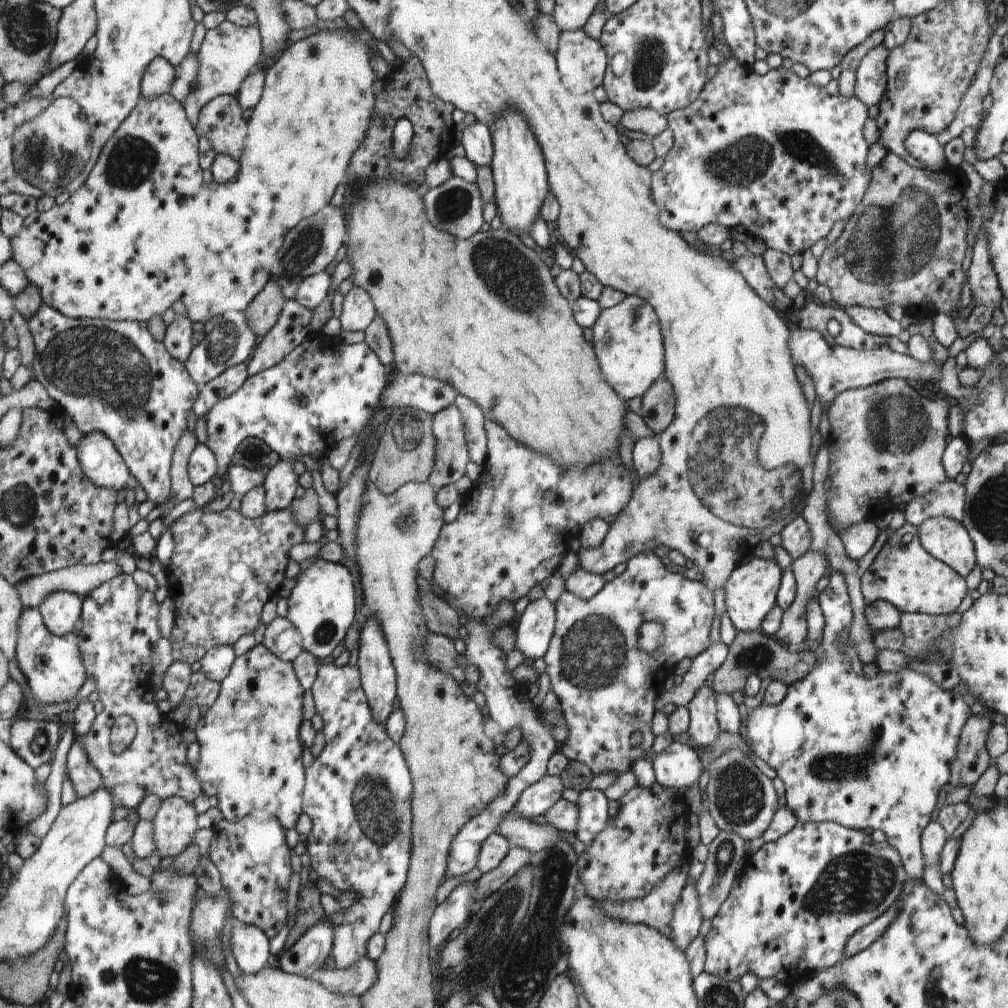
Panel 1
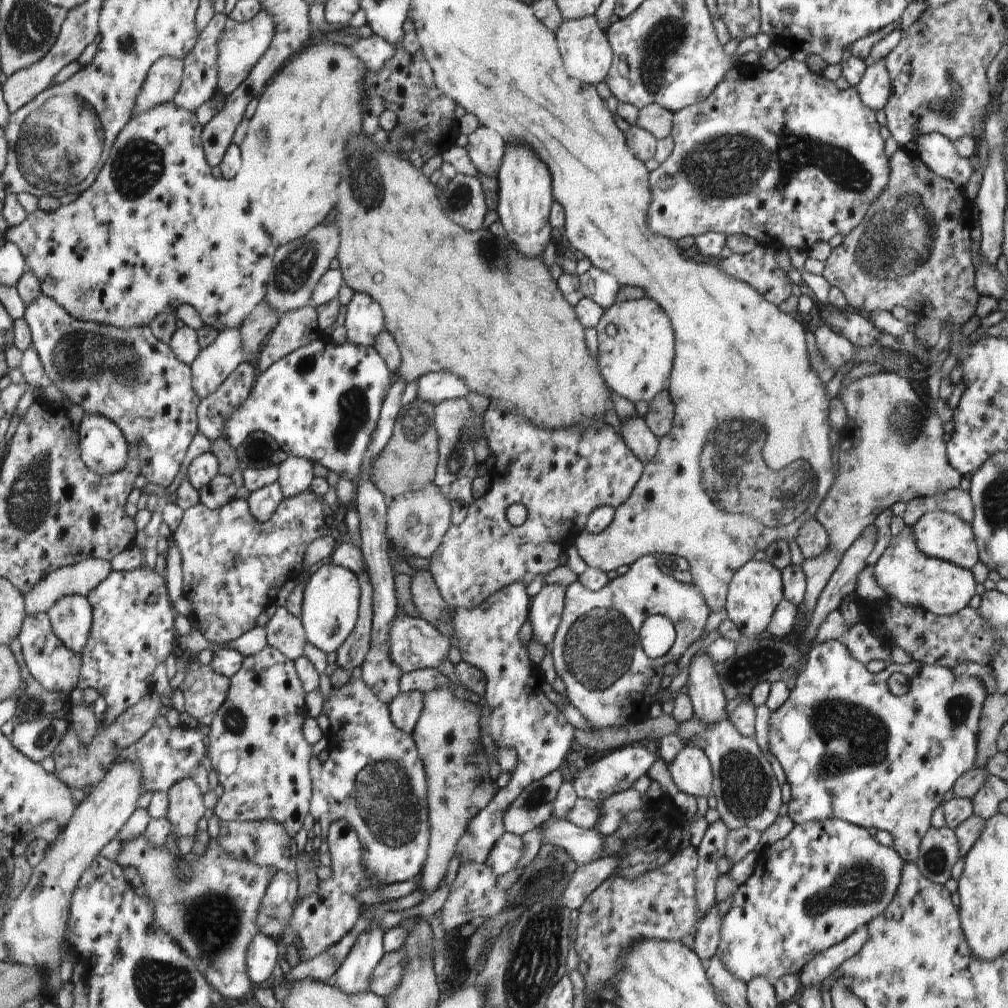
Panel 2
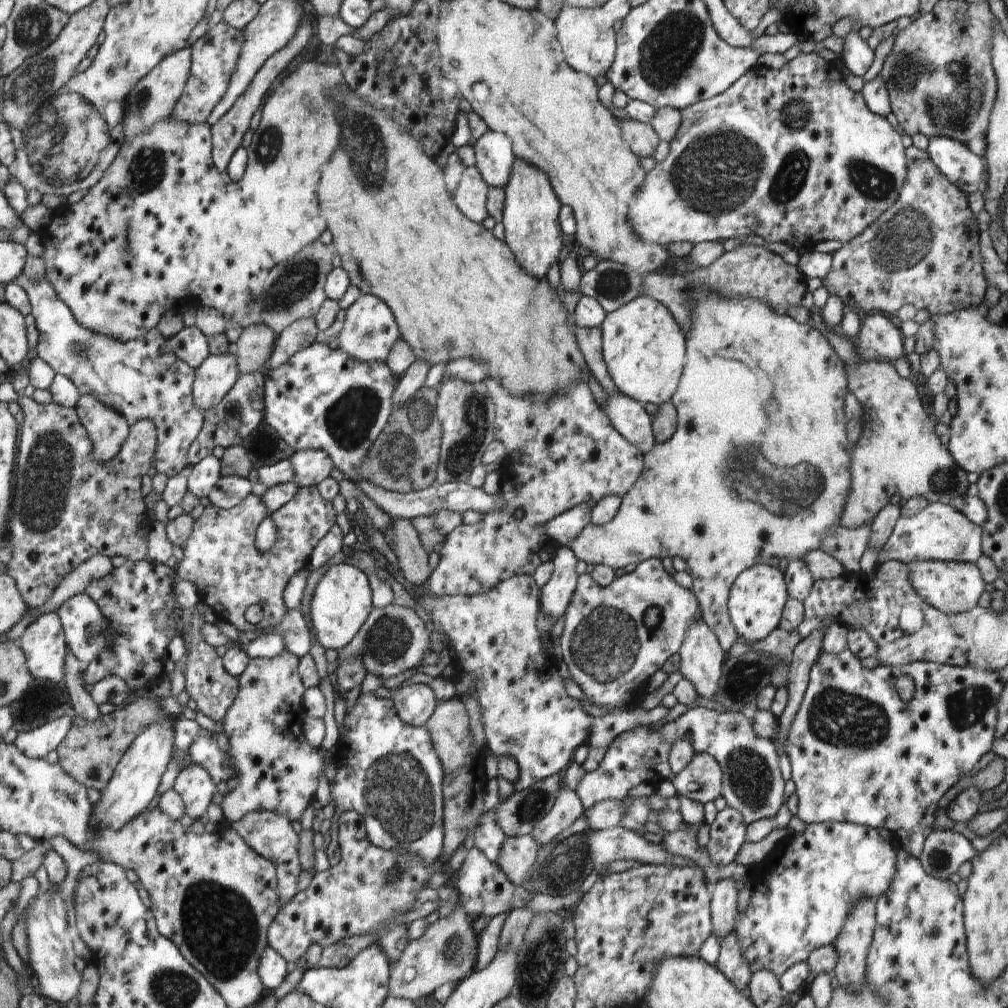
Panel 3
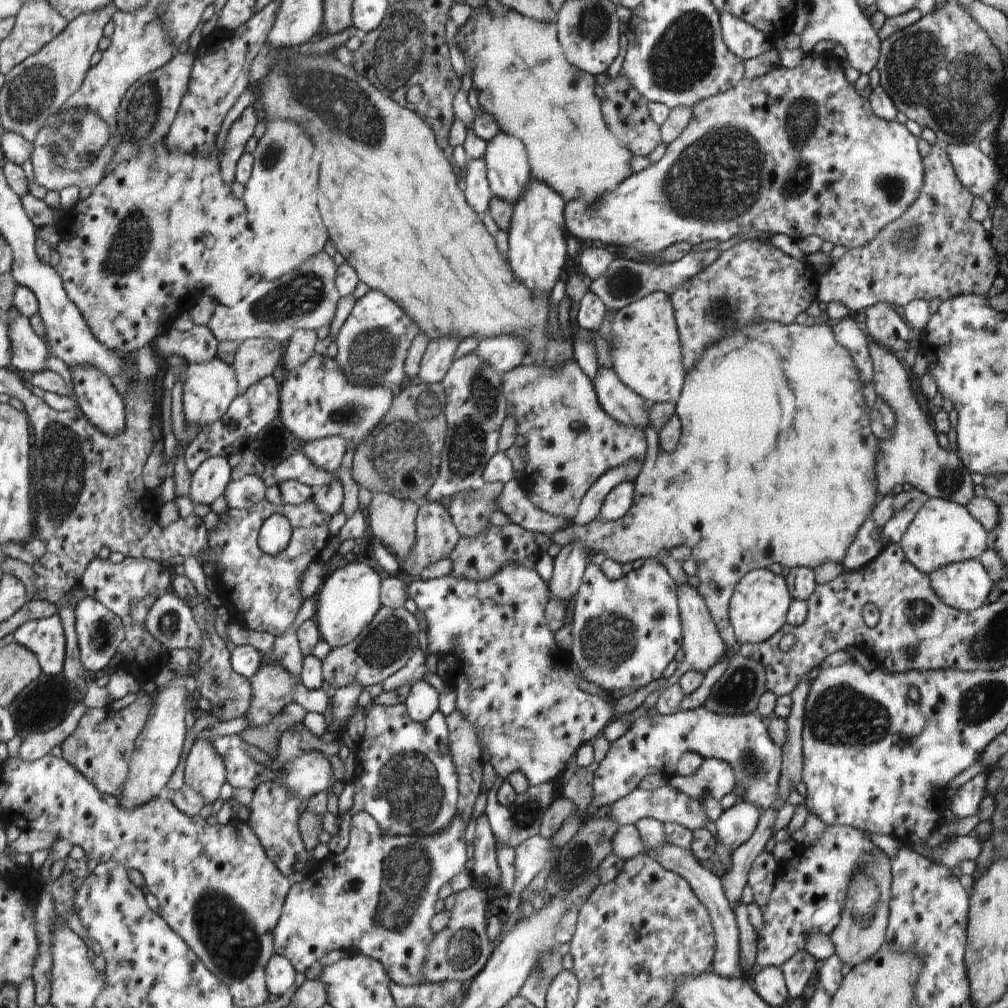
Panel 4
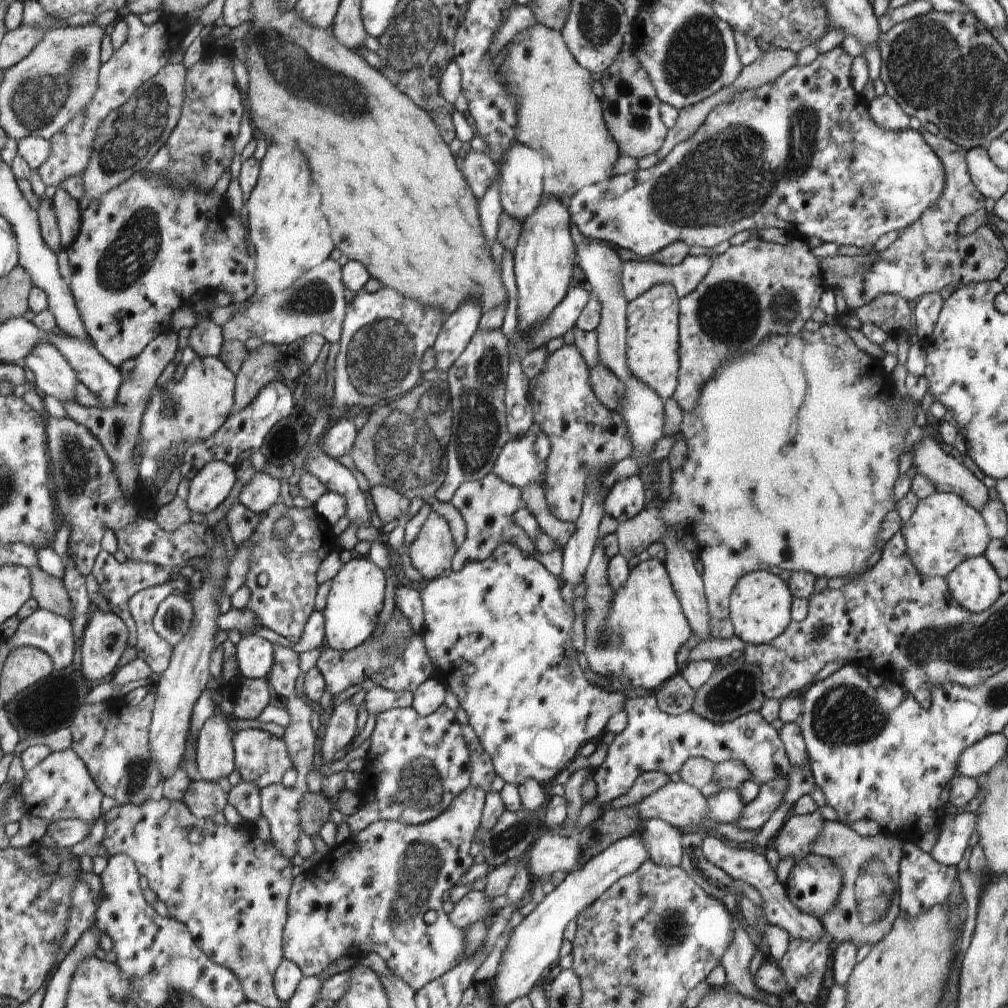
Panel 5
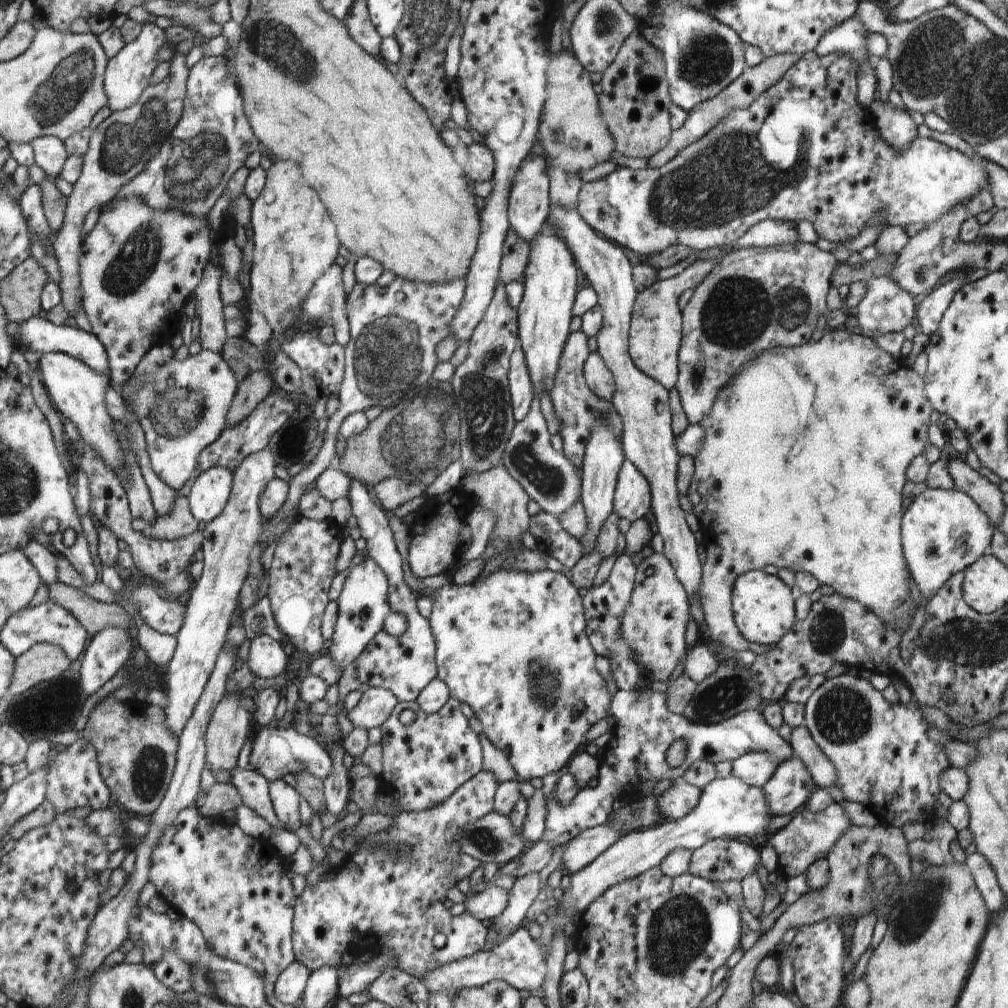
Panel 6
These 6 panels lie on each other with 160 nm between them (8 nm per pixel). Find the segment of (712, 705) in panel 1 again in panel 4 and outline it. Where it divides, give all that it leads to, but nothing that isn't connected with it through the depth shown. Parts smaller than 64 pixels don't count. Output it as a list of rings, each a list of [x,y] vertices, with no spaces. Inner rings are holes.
[[[688,578],[686,583],[677,584],[677,601],[679,604],[679,613],[681,620],[682,631],[682,650],[684,650],[684,659],[678,666],[678,670],[675,670],[674,674],[665,680],[663,684],[668,688],[670,685],[678,683],[678,678],[682,676],[686,671],[695,670],[703,672],[704,674],[710,672],[714,666],[724,657],[724,651],[726,643],[723,641],[722,635],[719,633],[718,627],[715,625],[714,619],[711,617],[710,611],[707,609],[707,603],[698,594],[697,588],[692,588],[692,585],[688,584]]]

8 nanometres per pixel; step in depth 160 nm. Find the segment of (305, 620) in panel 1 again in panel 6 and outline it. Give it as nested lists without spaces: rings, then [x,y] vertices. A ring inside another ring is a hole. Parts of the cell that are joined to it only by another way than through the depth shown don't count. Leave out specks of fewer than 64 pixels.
[[[365,558],[351,571],[348,571],[342,590],[335,600],[338,616],[334,625],[332,638],[327,643],[325,653],[332,657],[333,663],[339,666],[341,672],[348,664],[354,662],[374,639],[391,613],[390,583],[382,567],[373,559]]]

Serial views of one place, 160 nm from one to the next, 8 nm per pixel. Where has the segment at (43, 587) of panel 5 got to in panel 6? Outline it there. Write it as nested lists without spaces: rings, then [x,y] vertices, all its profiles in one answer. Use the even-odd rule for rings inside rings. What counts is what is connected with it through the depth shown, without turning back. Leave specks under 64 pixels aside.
[[[60,581],[48,583],[46,588],[49,600],[52,599],[74,614],[87,630],[89,638],[106,625],[122,627],[129,632],[132,617],[119,604],[94,600],[82,590]]]

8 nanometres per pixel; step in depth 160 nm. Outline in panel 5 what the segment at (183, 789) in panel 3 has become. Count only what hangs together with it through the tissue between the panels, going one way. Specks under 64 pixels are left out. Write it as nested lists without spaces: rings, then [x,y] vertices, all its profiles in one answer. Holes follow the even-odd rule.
[[[217,710],[197,732],[195,759],[200,781],[218,784],[234,770],[234,739],[228,727],[229,721],[228,716]]]

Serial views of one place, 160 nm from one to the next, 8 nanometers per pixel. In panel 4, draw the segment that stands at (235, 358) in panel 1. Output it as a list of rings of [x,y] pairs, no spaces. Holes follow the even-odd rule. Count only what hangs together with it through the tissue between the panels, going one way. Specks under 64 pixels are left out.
[[[218,356],[207,363],[191,363],[187,367],[187,377],[183,382],[182,406],[188,424],[210,425],[222,418],[230,403],[238,396],[237,378],[233,365],[226,364]]]

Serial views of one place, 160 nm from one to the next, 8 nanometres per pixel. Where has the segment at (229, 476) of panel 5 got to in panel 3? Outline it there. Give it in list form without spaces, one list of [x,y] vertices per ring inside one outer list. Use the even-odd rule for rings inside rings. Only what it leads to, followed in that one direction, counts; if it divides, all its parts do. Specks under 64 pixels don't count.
[[[210,455],[193,467],[188,477],[188,491],[198,499],[208,498],[208,494],[211,494],[223,477],[223,464],[214,455]]]

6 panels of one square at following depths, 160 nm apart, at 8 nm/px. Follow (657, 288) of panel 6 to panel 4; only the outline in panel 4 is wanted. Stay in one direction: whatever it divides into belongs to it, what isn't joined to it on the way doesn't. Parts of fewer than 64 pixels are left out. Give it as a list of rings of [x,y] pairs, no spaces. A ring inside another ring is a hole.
[[[656,291],[616,310],[611,318],[612,370],[632,392],[651,404],[676,403],[686,380],[682,340],[669,294]]]

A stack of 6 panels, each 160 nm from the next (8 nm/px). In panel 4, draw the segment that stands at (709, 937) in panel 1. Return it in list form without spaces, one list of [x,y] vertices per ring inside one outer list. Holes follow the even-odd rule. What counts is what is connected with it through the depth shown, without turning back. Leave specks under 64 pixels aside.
[[[832,824],[798,858],[788,861],[776,875],[766,904],[761,906],[764,926],[759,932],[755,966],[775,966],[780,969],[796,953],[806,950],[809,935],[832,934],[842,920],[846,896],[852,890],[852,875],[876,857],[879,850],[864,830]]]

